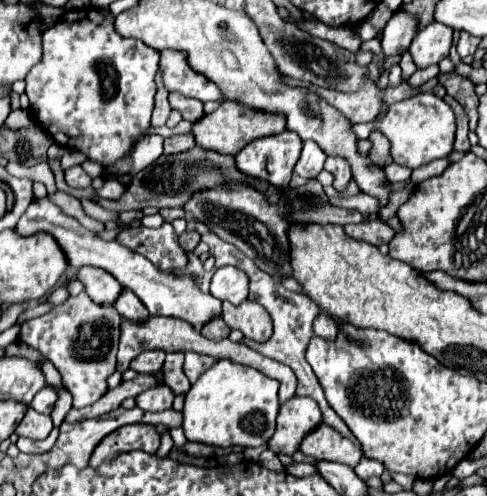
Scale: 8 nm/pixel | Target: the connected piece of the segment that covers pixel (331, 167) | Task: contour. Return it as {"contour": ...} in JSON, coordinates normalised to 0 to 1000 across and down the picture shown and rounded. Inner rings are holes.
{"contour":[[[671,319],[667,343],[680,347],[684,359],[688,359],[684,363],[684,379],[692,387],[704,387],[713,379],[717,363],[721,363],[721,355],[717,355],[717,331],[708,331],[708,323],[700,323],[700,319]]]}

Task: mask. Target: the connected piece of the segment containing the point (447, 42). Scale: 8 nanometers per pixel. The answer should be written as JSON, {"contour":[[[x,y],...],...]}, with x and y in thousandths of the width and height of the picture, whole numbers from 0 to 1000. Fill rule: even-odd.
{"contour":[[[889,44],[873,52],[840,93],[840,109],[848,113],[848,125],[856,137],[877,137],[885,129],[901,129],[926,97],[926,69],[930,56]]]}

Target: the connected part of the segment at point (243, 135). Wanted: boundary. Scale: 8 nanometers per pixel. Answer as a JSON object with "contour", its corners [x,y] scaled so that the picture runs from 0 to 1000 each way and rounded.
{"contour":[[[462,202],[458,210],[450,210],[446,222],[437,222],[433,230],[421,230],[417,238],[409,238],[396,250],[396,278],[400,286],[421,298],[421,302],[437,302],[437,306],[454,306],[454,310],[470,310],[483,315],[487,306],[495,306],[511,286],[540,278],[540,274],[561,274],[585,262],[585,238],[581,234],[565,234],[565,230],[544,230],[544,226],[520,226],[511,218],[495,218],[491,210],[478,210],[470,202]]]}

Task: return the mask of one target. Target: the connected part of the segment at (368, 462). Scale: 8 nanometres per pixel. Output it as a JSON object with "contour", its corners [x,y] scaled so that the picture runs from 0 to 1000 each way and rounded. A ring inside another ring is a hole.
{"contour":[[[745,923],[733,940],[729,940],[729,956],[741,964],[741,968],[754,968],[758,960],[782,960],[786,952],[786,935],[774,931],[774,927],[762,927],[762,923]]]}

